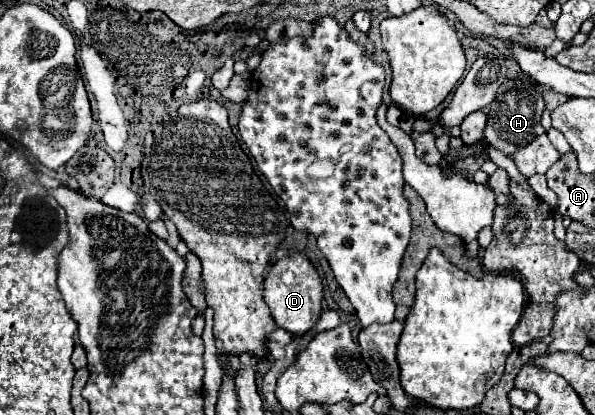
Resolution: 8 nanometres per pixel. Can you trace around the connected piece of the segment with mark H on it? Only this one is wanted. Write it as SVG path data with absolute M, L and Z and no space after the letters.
M519 77L513 81L505 81L499 91L495 101L489 105L487 111L487 127L483 133L483 139L493 145L495 149L503 151L505 155L513 155L521 147L529 145L537 135L545 133L541 127L541 113L543 113L543 95L537 89L537 83L533 83L529 77Z

